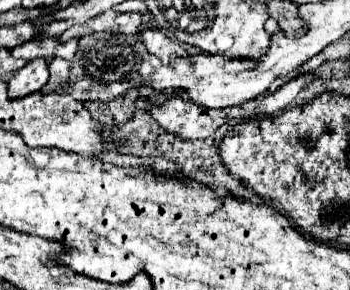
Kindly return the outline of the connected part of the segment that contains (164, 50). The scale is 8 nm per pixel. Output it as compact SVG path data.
M158 27L144 29L142 31L142 39L144 39L148 51L165 65L170 62L172 55L184 55L186 53L178 43L174 43L172 39L168 39Z

